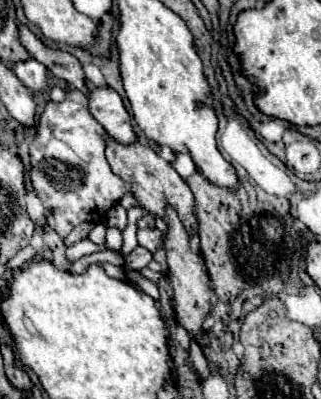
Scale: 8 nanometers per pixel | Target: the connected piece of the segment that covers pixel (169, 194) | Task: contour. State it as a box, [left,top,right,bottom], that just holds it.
[105,139,197,233]

